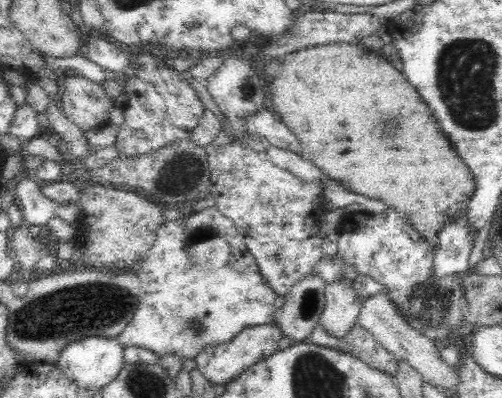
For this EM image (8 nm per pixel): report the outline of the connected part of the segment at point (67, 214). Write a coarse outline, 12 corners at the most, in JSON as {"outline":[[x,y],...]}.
{"outline":[[36,179],[21,180],[17,201],[27,225],[47,225],[53,215],[72,224],[77,204],[59,205]]}

